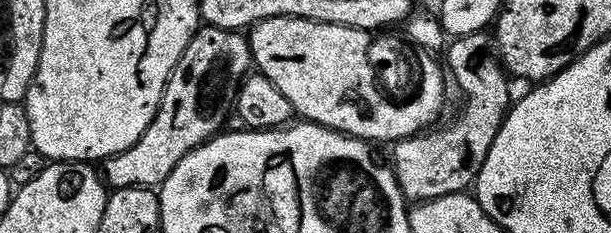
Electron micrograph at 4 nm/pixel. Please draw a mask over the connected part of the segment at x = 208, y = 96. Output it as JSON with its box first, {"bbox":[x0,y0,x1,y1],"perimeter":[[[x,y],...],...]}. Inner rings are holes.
{"bbox":[100,27,251,189],"perimeter":[[[199,27],[188,42],[180,62],[172,70],[160,106],[144,134],[135,144],[100,164],[100,175],[111,189],[160,186],[175,166],[201,144],[223,131],[226,111],[231,111],[231,98],[237,97],[244,77],[251,71],[249,39],[233,28]],[[214,88],[226,88],[230,100]]]}

